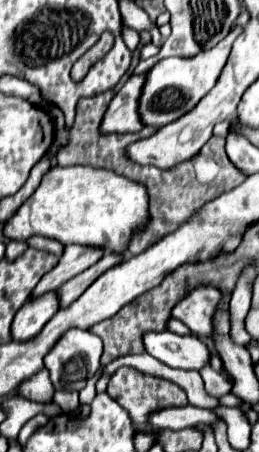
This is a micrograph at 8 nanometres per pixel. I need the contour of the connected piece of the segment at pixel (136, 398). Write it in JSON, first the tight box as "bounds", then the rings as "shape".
{"bounds":[108,368,188,432],"shape":[[[120,368],[112,378],[110,378],[110,384],[108,384],[108,390],[110,398],[114,398],[124,410],[130,412],[130,418],[134,420],[136,428],[144,430],[144,432],[152,432],[150,426],[148,426],[148,416],[150,412],[154,410],[160,410],[160,408],[168,408],[168,406],[184,406],[188,404],[186,400],[186,394],[180,386],[176,386],[174,382],[170,380],[164,380],[164,378],[156,378],[156,376],[148,376],[148,374],[142,374],[134,368]]]}

